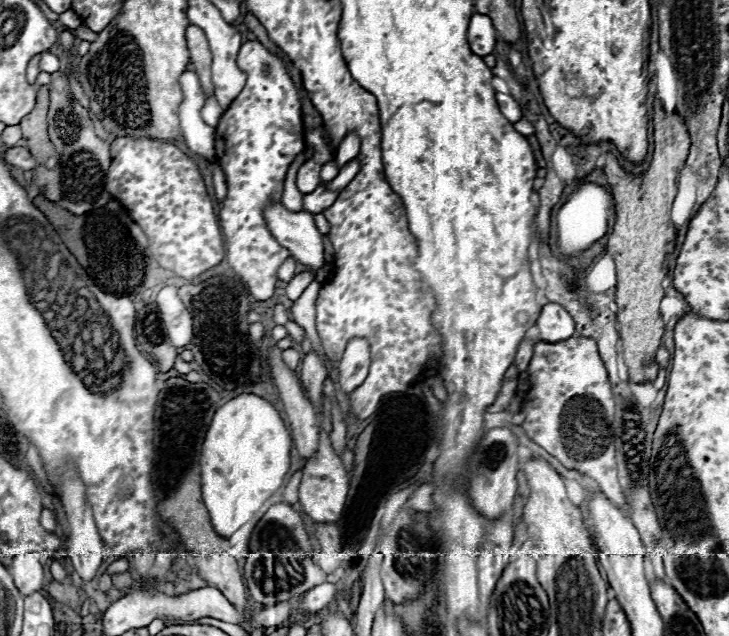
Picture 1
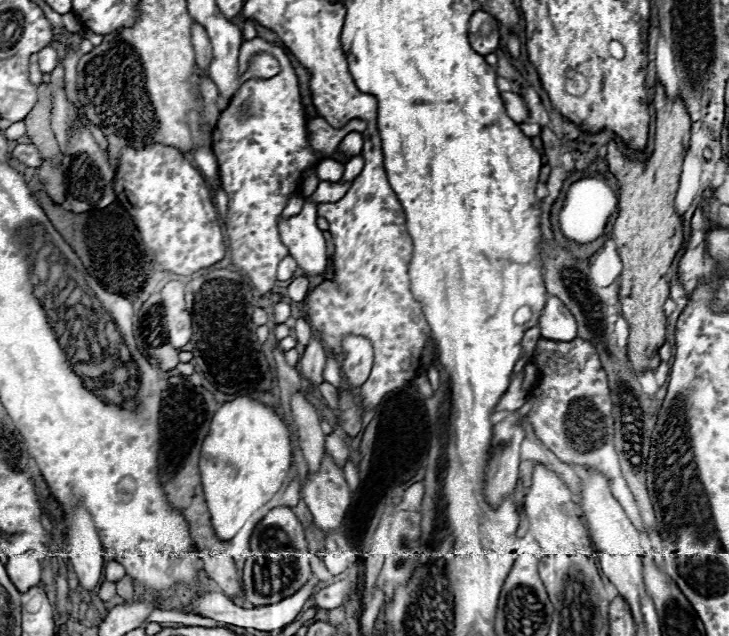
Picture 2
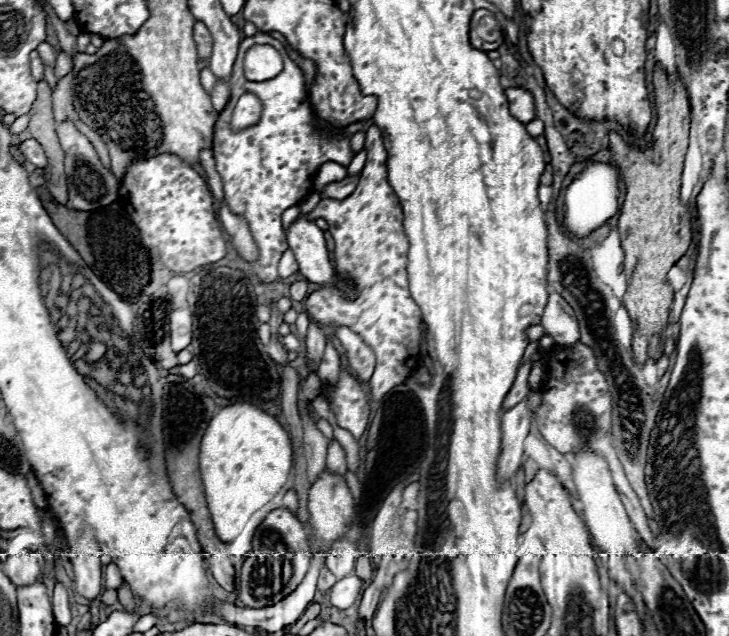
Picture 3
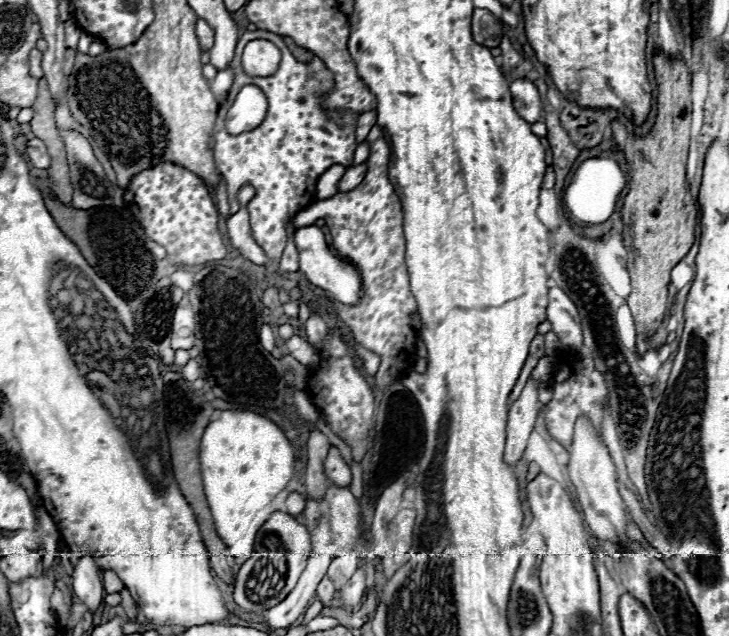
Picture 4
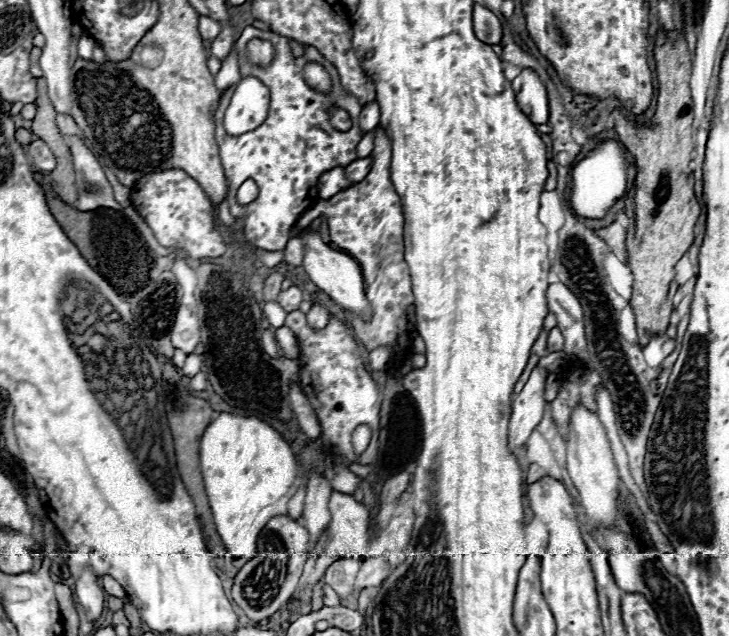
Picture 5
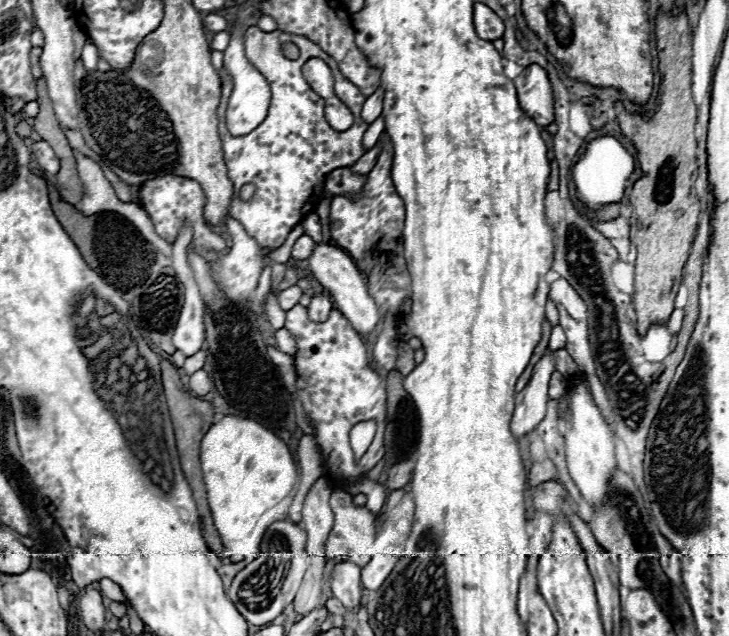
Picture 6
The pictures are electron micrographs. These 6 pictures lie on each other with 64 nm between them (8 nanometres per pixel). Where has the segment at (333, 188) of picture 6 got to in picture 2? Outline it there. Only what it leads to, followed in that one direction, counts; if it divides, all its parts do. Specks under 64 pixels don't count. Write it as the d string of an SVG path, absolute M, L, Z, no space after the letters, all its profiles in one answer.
M322 160L318 166L318 178L324 182L338 182L342 178L344 164L338 160Z

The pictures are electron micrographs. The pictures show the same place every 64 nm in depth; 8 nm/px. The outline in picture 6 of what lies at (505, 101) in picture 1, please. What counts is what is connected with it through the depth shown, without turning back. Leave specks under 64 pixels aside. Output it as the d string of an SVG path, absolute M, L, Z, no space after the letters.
M538 64L526 66L524 72L514 78L514 86L518 90L520 108L538 124L548 126L554 122L554 100L552 88L546 76L546 70Z

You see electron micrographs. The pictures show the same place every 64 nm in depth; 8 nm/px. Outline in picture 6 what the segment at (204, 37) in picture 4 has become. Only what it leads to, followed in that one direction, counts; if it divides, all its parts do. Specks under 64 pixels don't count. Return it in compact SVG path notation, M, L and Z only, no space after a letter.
M208 14L206 18L204 18L204 30L206 32L212 32L212 34L218 34L218 32L222 32L222 30L226 30L226 20L220 16L220 14Z

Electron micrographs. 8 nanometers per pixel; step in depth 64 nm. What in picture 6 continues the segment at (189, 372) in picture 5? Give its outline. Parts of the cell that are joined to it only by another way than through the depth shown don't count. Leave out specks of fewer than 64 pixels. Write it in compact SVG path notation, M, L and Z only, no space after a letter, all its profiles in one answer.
M200 350L200 352L196 352L194 356L188 356L186 362L184 362L184 366L182 366L182 370L184 370L188 376L192 376L196 370L200 370L200 368L204 366L206 354L208 354L206 350Z

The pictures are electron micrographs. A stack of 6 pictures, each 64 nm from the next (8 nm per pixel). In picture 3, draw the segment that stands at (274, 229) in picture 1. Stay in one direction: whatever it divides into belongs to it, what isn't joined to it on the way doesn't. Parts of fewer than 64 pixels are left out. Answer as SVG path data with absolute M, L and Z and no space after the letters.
M312 192L302 202L302 214L292 222L290 228L286 228L286 242L298 260L300 272L308 282L338 286L336 270L330 264L330 256L326 250L324 232L314 224L314 220L306 218L320 200L320 194Z

